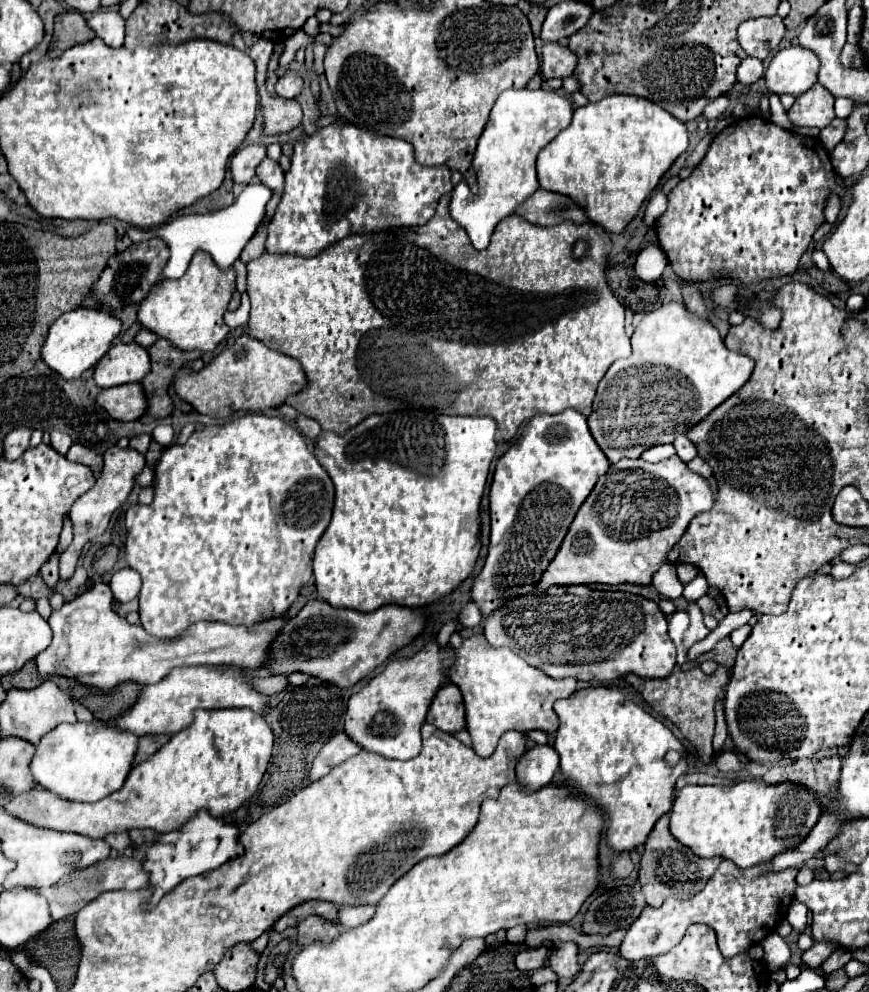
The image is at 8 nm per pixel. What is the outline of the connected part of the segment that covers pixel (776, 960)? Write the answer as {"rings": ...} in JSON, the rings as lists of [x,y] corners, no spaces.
{"rings":[[[771,933],[769,937],[765,937],[765,941],[761,941],[763,945],[763,960],[767,964],[771,973],[777,973],[779,969],[783,969],[789,959],[791,959],[791,949],[785,943],[785,939],[781,939],[777,933]]]}

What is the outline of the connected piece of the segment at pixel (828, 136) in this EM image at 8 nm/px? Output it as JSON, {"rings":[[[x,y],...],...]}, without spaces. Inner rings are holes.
{"rings":[[[833,119],[821,133],[819,133],[819,139],[823,141],[825,149],[831,153],[833,147],[843,139],[843,133],[845,133],[845,127],[847,127],[847,121],[845,119]]]}

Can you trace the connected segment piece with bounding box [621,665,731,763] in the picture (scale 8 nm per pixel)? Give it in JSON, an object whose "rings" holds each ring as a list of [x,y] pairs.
{"rings":[[[717,665],[715,673],[711,675],[703,673],[699,667],[693,667],[689,671],[673,671],[665,679],[641,679],[639,675],[629,675],[629,673],[623,675],[621,679],[633,685],[659,715],[673,721],[683,733],[683,737],[697,749],[701,761],[709,763],[713,757],[711,739],[715,731],[715,703],[719,695],[725,693],[729,677],[731,677],[729,669],[725,665]]]}

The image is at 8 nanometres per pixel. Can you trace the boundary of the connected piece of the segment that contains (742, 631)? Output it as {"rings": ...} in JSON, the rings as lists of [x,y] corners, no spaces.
{"rings":[[[741,625],[739,629],[735,629],[729,637],[731,637],[731,643],[735,645],[735,647],[741,647],[743,643],[745,643],[745,639],[749,637],[749,633],[751,633],[751,625]]]}

